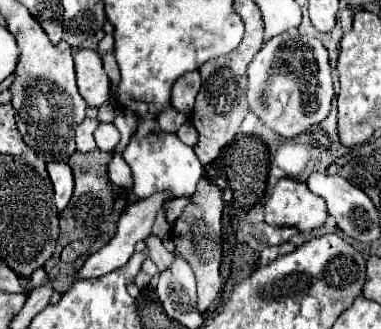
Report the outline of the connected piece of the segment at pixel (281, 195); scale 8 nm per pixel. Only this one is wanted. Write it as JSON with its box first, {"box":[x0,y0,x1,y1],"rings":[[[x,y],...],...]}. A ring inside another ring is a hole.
{"box":[265,178,327,232],"rings":[[[281,178],[265,204],[265,222],[271,226],[293,226],[301,232],[319,228],[327,220],[323,198],[313,196],[303,182]]]}

